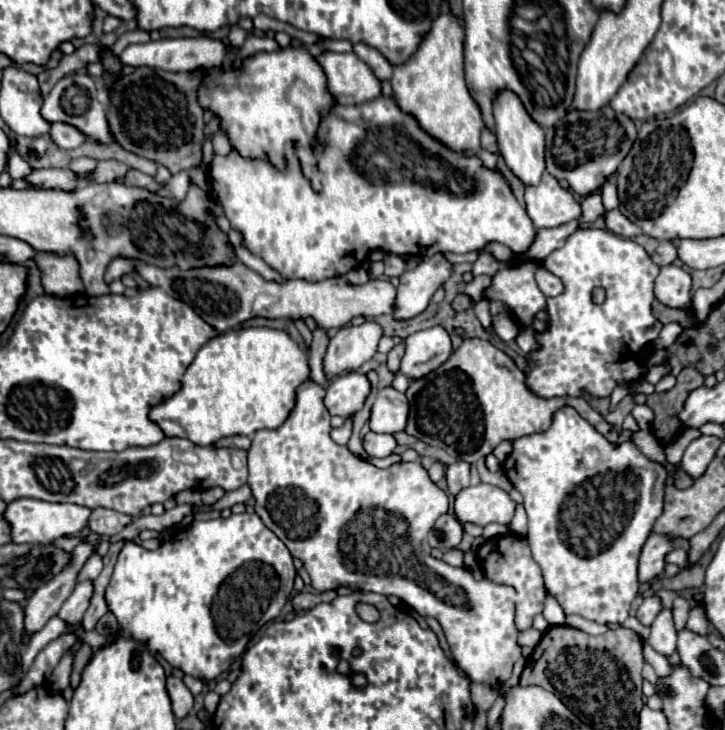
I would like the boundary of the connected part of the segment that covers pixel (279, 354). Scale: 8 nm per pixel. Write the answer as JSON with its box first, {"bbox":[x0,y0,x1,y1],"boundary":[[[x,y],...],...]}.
{"bbox":[151,328,311,446],"boundary":[[[241,328],[209,340],[183,376],[181,390],[151,410],[151,418],[163,428],[165,436],[189,438],[197,446],[213,444],[225,436],[251,436],[257,430],[279,428],[295,408],[297,388],[311,380],[309,354],[287,332],[273,328]]]}

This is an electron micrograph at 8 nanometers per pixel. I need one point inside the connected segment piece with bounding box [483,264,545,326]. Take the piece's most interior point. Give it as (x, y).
(516, 287)

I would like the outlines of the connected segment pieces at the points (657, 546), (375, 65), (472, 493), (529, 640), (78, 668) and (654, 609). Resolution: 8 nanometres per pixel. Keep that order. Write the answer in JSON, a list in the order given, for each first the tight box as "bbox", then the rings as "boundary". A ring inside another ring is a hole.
[{"bbox":[639,534,671,582],"boundary":[[[649,534],[641,558],[639,558],[639,582],[653,582],[665,568],[663,556],[671,550],[671,538],[665,538],[661,534]]]},{"bbox":[353,42,393,80],"boundary":[[[361,42],[361,44],[355,44],[353,50],[355,50],[355,54],[361,60],[365,60],[371,66],[371,70],[377,74],[377,78],[381,78],[381,80],[389,80],[391,78],[393,64],[377,48],[371,48],[371,46],[367,46],[367,44]]]},{"bbox":[455,484,517,526],"boundary":[[[477,484],[461,490],[455,496],[455,514],[461,522],[487,526],[491,522],[509,526],[517,504],[509,494],[491,484]]]},{"bbox":[519,628,541,648],"boundary":[[[529,628],[529,630],[523,630],[519,634],[519,644],[521,646],[529,646],[529,648],[535,648],[541,640],[541,632],[537,632],[535,628]]]},{"bbox":[71,646,93,688],"boundary":[[[83,646],[83,648],[77,652],[77,656],[75,656],[75,666],[73,666],[73,674],[71,674],[71,686],[73,686],[73,688],[81,682],[81,674],[83,674],[83,670],[85,670],[85,666],[89,664],[91,656],[93,656],[93,648],[91,648],[91,646]]]},{"bbox":[637,596,663,626],"boundary":[[[649,596],[649,598],[645,598],[645,602],[641,604],[641,608],[637,610],[637,618],[645,624],[645,626],[649,626],[649,624],[653,624],[653,620],[657,618],[657,614],[663,610],[663,606],[661,606],[661,600],[659,600],[659,596]]]}]

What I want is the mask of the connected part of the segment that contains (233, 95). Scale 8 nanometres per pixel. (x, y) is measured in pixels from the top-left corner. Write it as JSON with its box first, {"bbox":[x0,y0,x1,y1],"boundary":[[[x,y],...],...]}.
{"bbox":[197,46,335,190],"boundary":[[[303,46],[257,52],[247,56],[241,66],[203,68],[197,86],[197,104],[219,120],[219,128],[229,138],[231,148],[243,158],[263,160],[285,170],[285,146],[293,144],[293,154],[301,164],[301,174],[311,182],[313,190],[321,188],[317,162],[325,144],[319,140],[319,128],[323,116],[331,112],[335,102],[333,94],[329,94],[321,64]]]}

